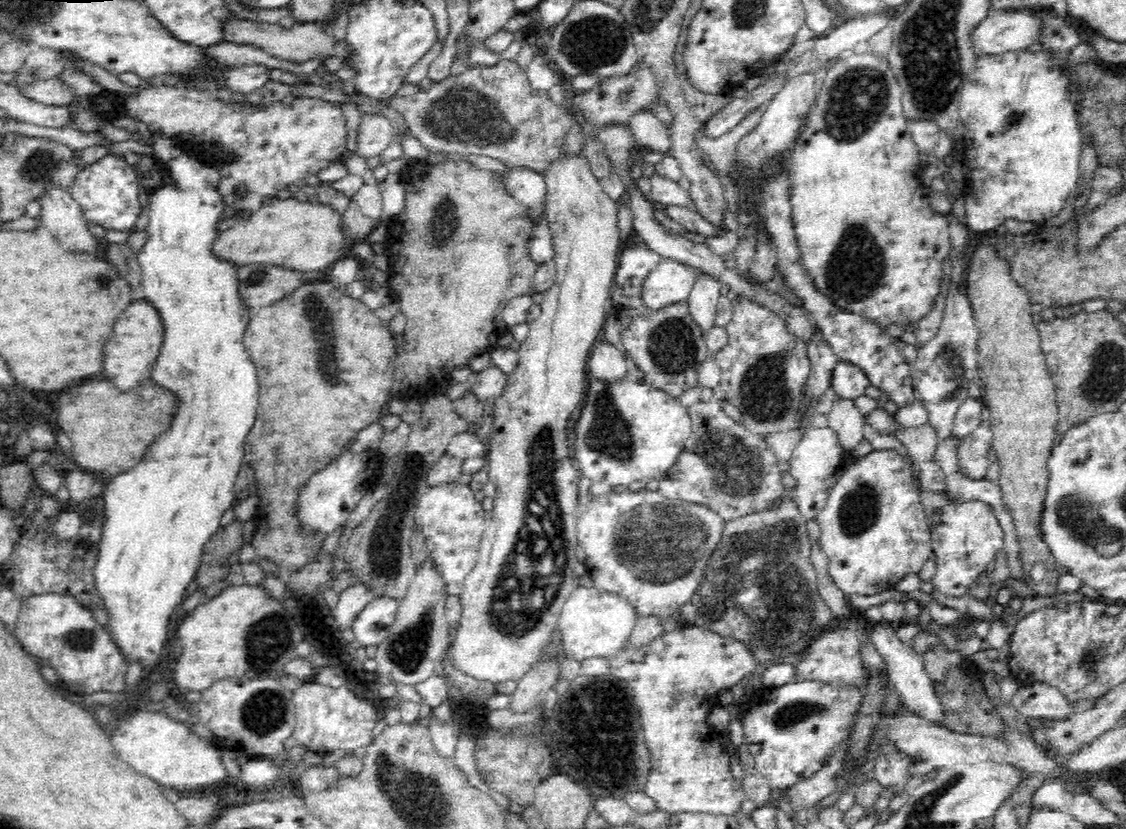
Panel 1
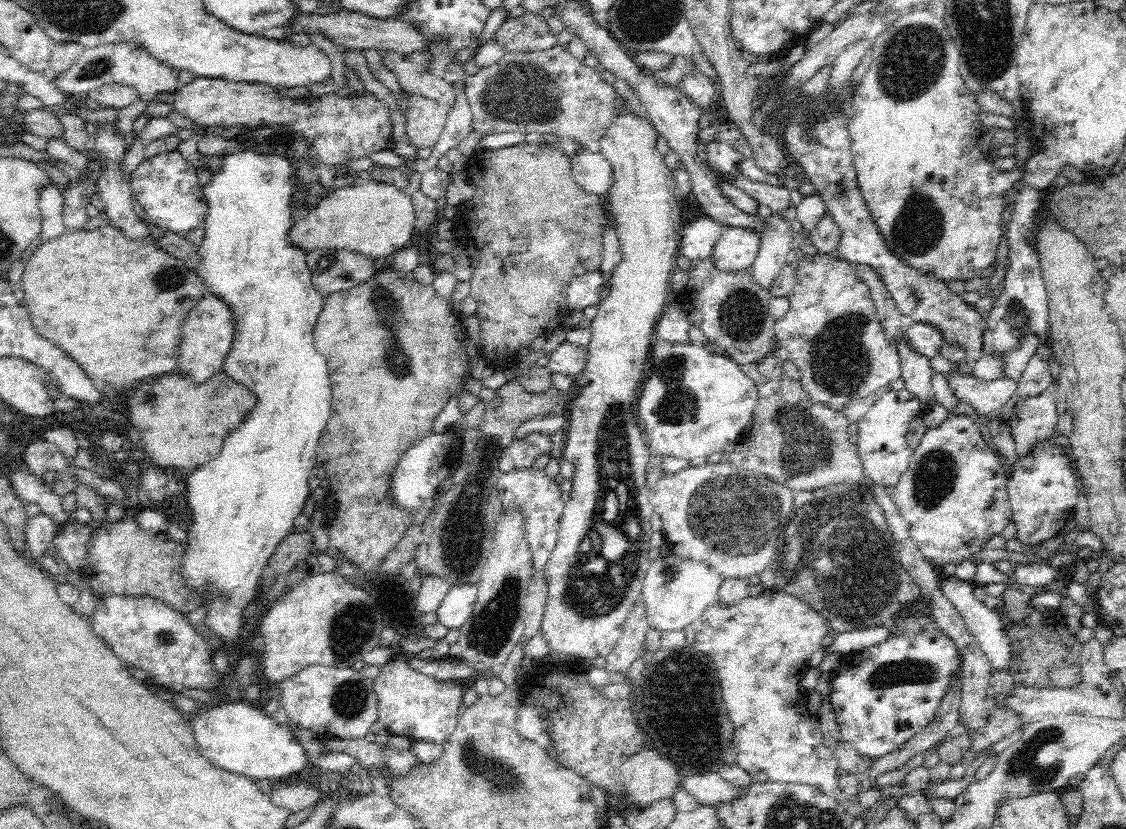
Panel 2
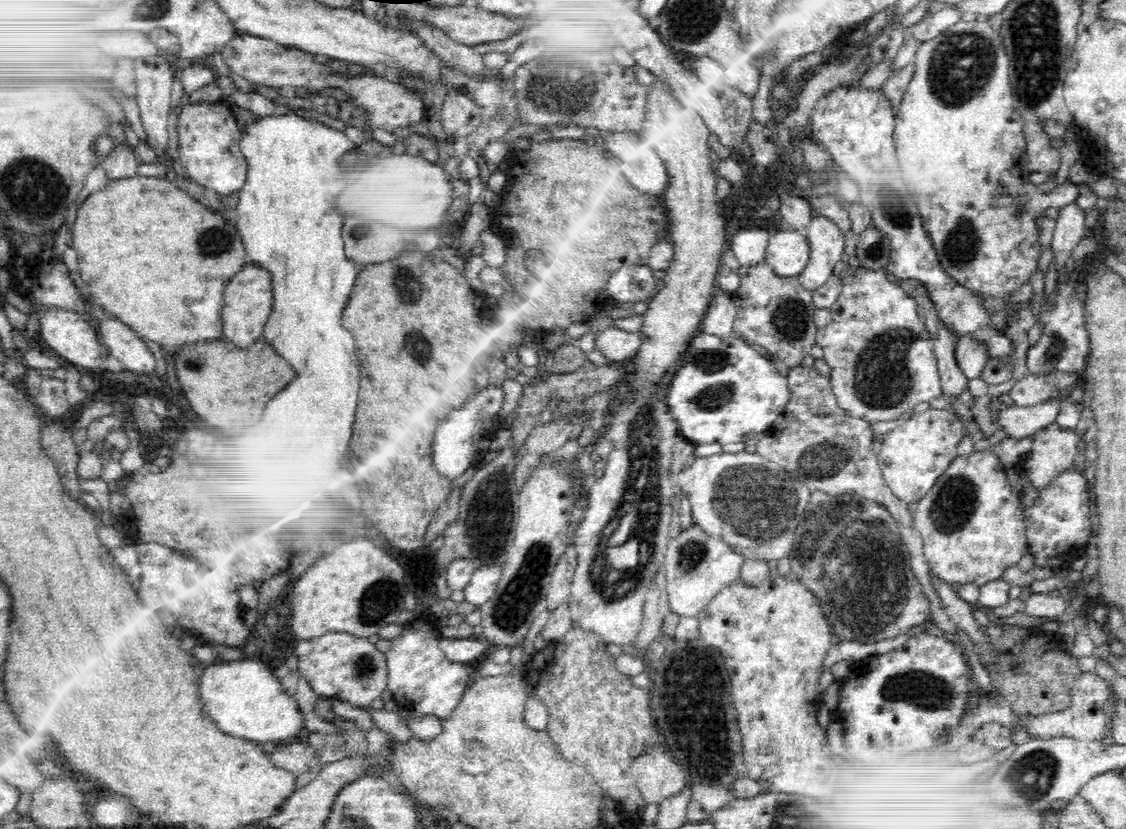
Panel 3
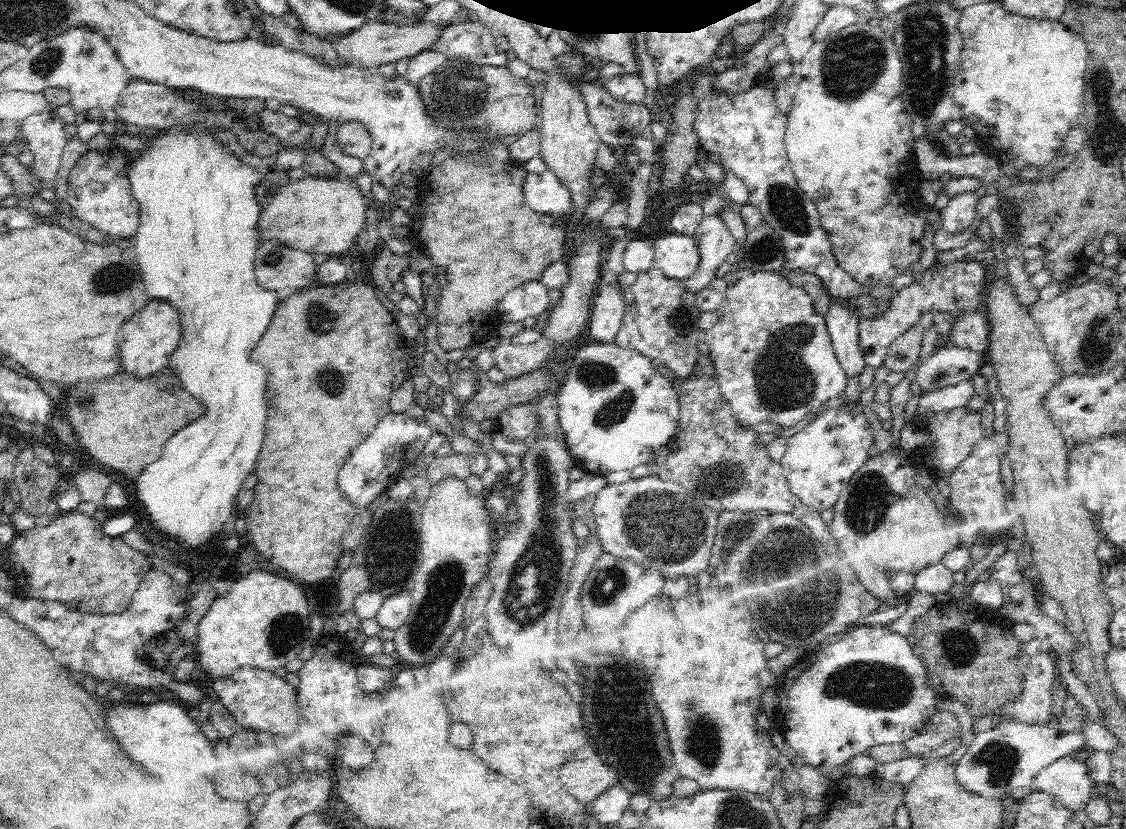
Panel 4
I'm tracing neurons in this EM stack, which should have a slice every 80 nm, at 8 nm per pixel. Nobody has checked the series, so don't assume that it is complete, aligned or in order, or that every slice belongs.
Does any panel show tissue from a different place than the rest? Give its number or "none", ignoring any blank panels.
none

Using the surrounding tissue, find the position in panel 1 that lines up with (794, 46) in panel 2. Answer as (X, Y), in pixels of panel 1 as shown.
(740, 79)

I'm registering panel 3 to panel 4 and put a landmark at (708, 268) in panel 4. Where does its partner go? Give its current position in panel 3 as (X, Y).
(820, 266)

